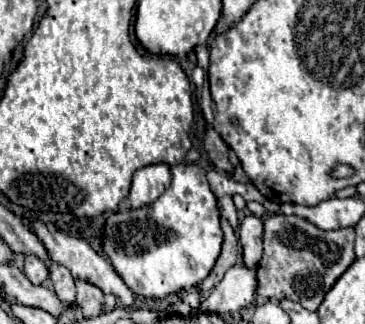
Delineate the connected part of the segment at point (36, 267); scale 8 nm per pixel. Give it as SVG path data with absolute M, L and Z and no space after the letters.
M28 255L24 261L24 275L30 279L32 285L44 285L48 281L48 269L36 255Z

